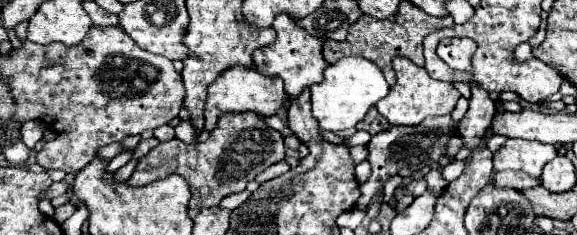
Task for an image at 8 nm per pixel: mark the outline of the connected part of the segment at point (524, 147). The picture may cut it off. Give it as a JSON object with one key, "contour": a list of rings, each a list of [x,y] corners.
{"contour":[[[508,140],[494,154],[494,170],[522,170],[532,178],[540,178],[542,168],[556,156],[556,148],[544,142]]]}

